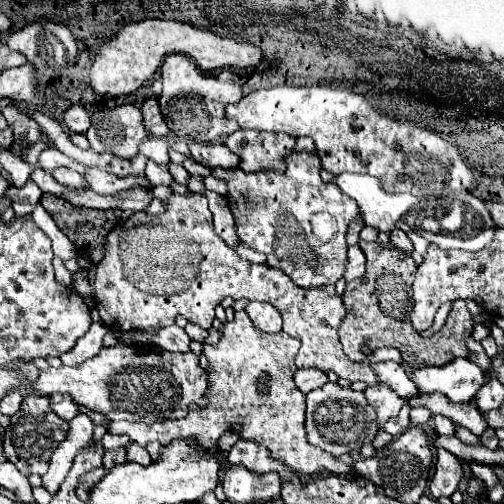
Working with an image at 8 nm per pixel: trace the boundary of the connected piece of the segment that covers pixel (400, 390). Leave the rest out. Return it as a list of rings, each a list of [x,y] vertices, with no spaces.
[[[386,361],[386,363],[378,363],[374,365],[376,375],[382,383],[386,383],[390,389],[394,389],[402,399],[412,399],[416,395],[420,395],[418,387],[410,381],[410,377],[406,375],[404,367],[394,363],[394,361]]]

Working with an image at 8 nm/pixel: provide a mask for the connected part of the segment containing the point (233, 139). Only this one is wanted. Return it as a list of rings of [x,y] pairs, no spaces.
[[[238,129],[224,139],[224,145],[240,157],[238,169],[256,171],[262,167],[282,167],[282,155],[290,155],[296,139],[284,133],[262,133]]]

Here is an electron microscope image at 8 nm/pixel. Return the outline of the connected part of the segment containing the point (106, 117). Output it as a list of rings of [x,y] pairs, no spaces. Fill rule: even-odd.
[[[120,105],[96,111],[86,137],[96,153],[114,153],[116,157],[132,159],[138,153],[138,145],[148,139],[148,131],[138,107]]]

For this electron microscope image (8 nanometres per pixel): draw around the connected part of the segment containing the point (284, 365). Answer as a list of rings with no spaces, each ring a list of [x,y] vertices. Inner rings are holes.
[[[238,311],[234,321],[224,323],[220,329],[220,343],[214,347],[206,347],[204,345],[204,355],[210,361],[208,367],[208,399],[210,403],[206,407],[190,407],[188,415],[180,421],[158,421],[158,423],[130,423],[130,421],[112,421],[108,425],[108,433],[112,435],[130,435],[130,441],[138,443],[140,447],[146,447],[150,441],[158,441],[162,447],[170,445],[174,439],[194,439],[198,445],[202,445],[204,449],[214,448],[216,439],[220,437],[220,433],[224,431],[234,431],[240,435],[240,439],[246,441],[254,441],[258,445],[264,445],[270,453],[272,459],[286,463],[290,469],[294,469],[296,473],[314,473],[320,469],[328,469],[334,475],[348,475],[348,477],[360,477],[354,469],[350,469],[348,465],[344,465],[342,461],[326,455],[324,451],[318,451],[318,447],[310,445],[306,441],[306,431],[304,431],[304,393],[298,391],[298,387],[294,385],[292,375],[296,373],[296,363],[294,357],[300,349],[298,339],[286,335],[284,331],[278,333],[264,333],[260,331],[252,319],[248,317],[246,311]]]

